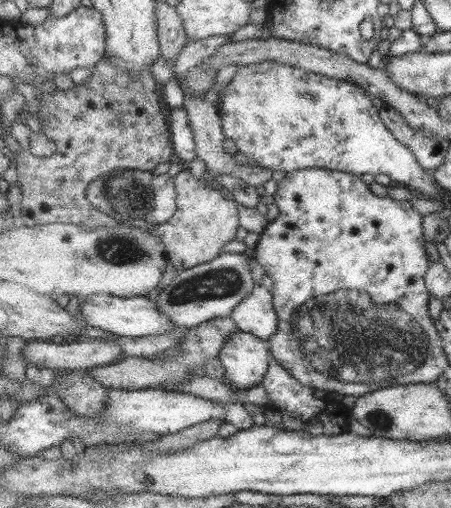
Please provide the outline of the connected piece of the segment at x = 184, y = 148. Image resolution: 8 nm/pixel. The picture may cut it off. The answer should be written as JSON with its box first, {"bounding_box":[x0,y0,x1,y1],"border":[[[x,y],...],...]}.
{"bounding_box":[171,107,199,162],"border":[[[183,107],[171,111],[171,131],[178,160],[190,162],[199,158],[194,131],[187,110]]]}

